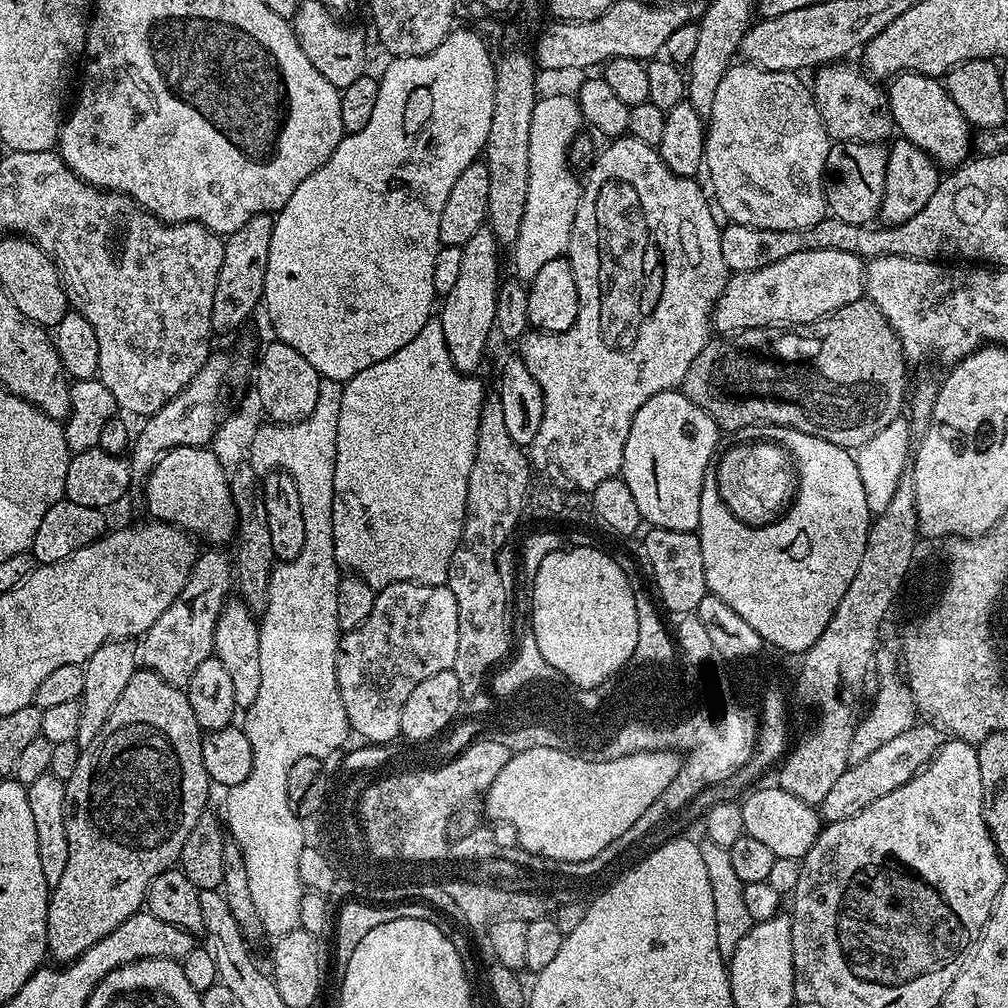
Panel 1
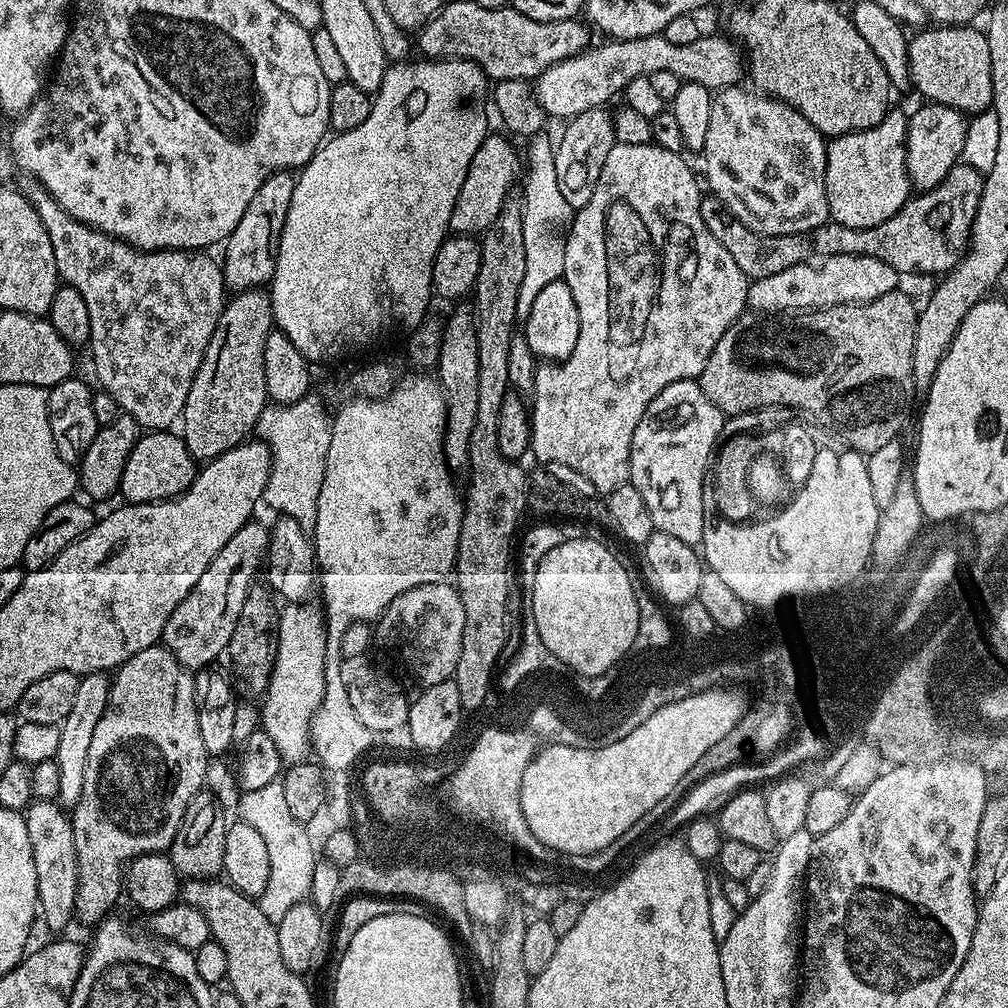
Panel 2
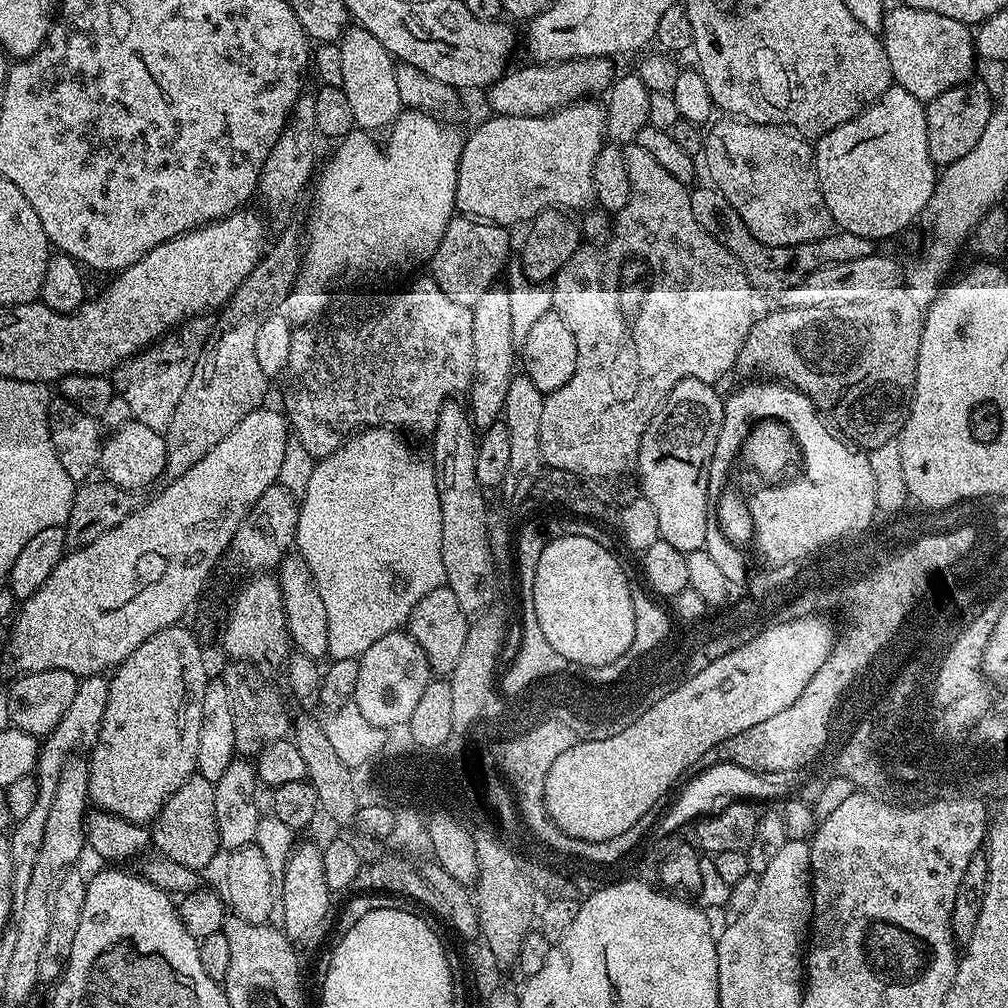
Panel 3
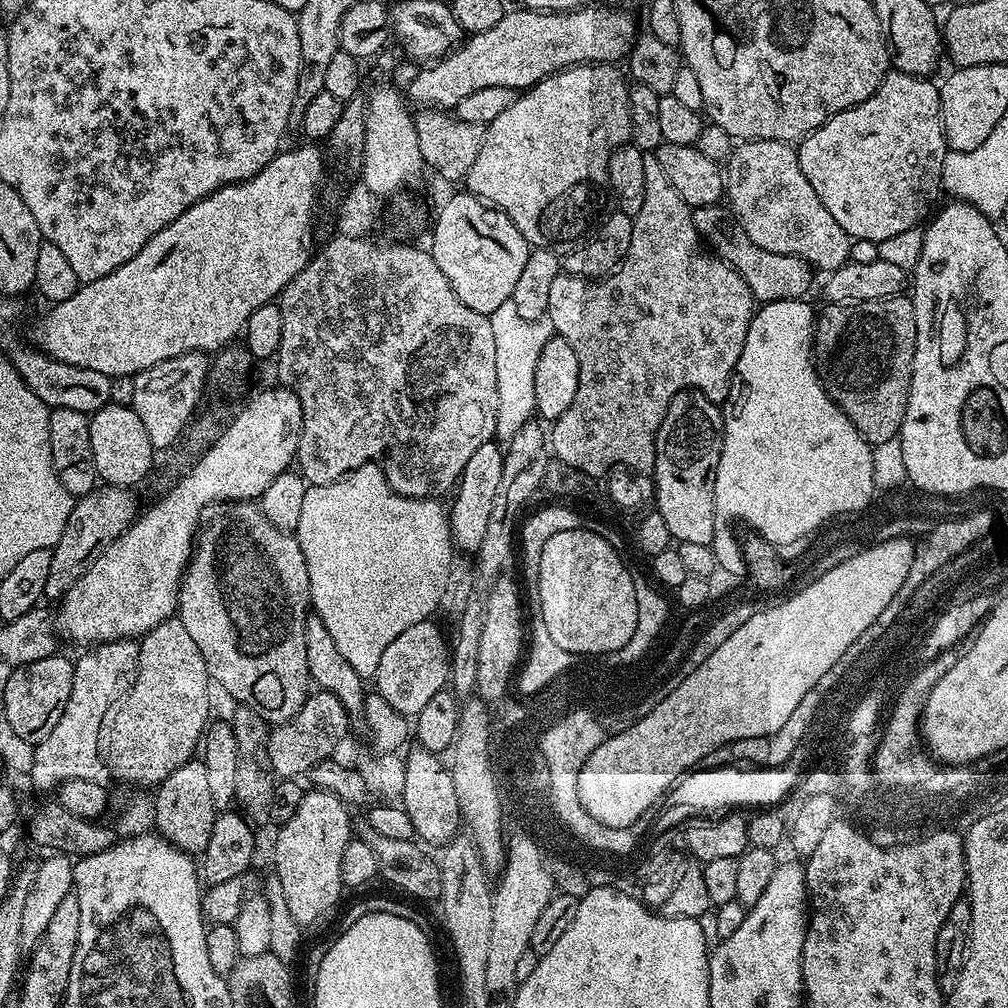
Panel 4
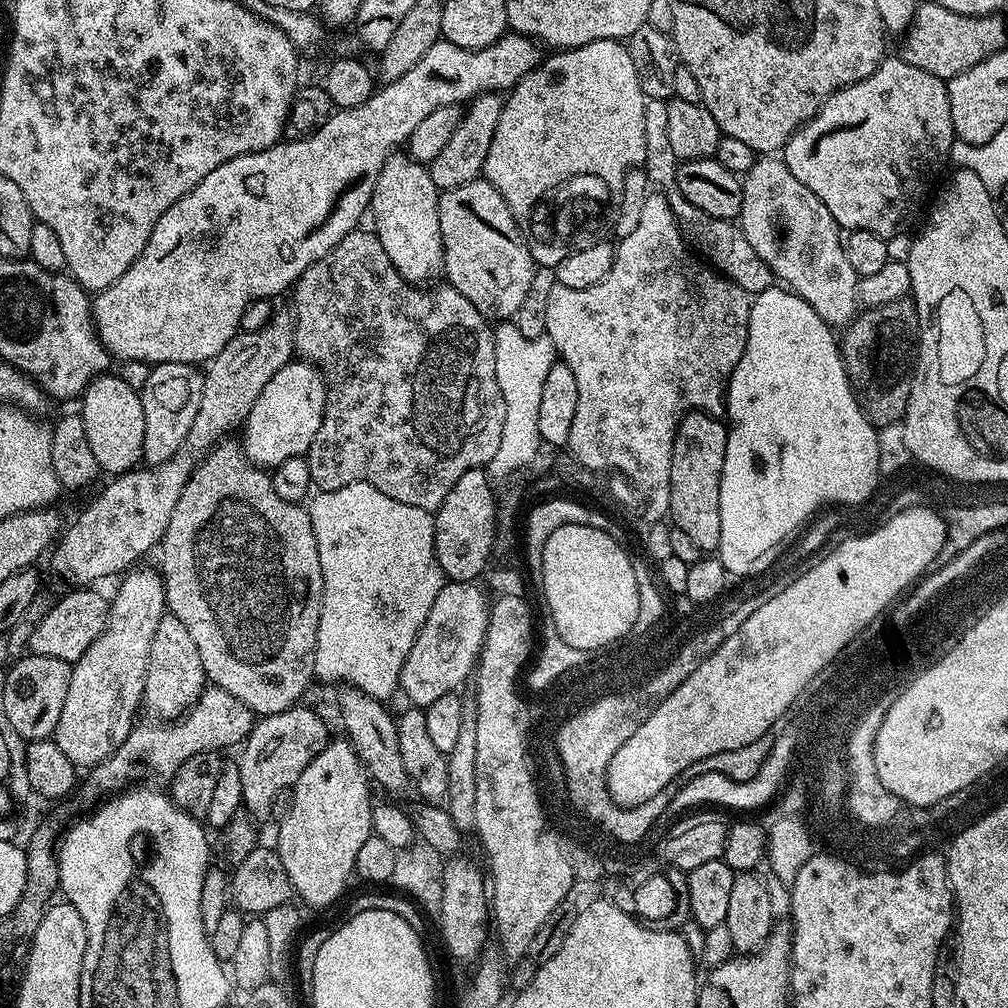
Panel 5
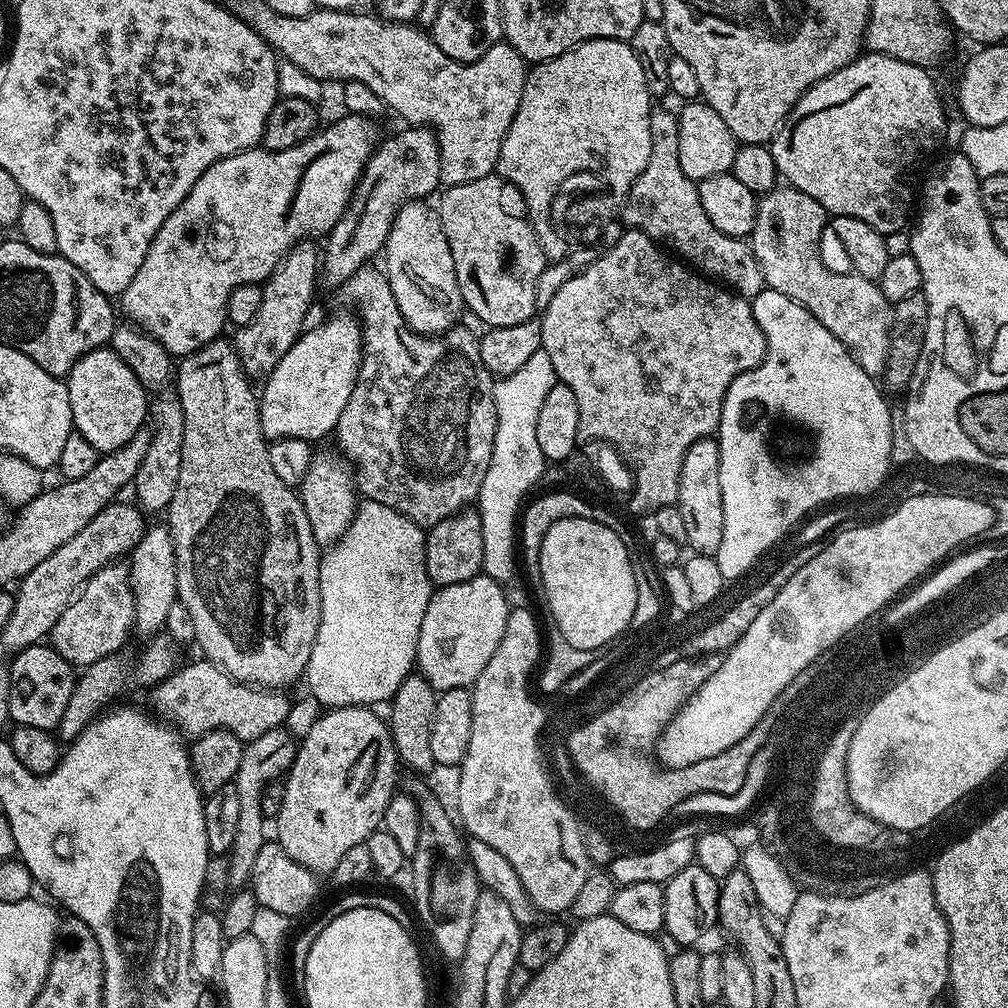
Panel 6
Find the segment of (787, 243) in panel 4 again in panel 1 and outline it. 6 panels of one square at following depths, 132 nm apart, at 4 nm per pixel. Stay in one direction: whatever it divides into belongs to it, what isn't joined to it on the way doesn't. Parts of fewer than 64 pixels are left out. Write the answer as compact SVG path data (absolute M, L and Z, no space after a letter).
M747 62L733 63L728 72L718 85L718 91L714 94L714 110L706 118L706 135L704 137L704 168L708 180L712 183L711 195L714 204L721 213L728 215L727 219L734 224L761 228L767 232L802 232L805 228L813 228L818 222L822 222L829 215L828 200L824 197L824 167L830 147L830 137L826 126L820 117L820 111L816 105L816 99L812 97L811 87L800 81L801 77L795 72L779 72L778 70L766 70L756 64Z

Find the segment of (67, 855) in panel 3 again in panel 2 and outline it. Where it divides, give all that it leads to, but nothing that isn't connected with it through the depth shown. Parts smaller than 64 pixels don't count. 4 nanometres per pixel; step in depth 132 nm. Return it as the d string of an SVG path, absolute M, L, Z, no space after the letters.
M89 672L81 675L78 682L78 695L74 697L74 707L58 726L60 733L55 758L59 773L58 800L65 809L75 808L78 798L82 798L82 785L86 778L86 758L90 755L90 742L94 738L94 730L98 727L98 718L102 718L102 710L106 710L106 702L111 689L109 677L104 672Z

